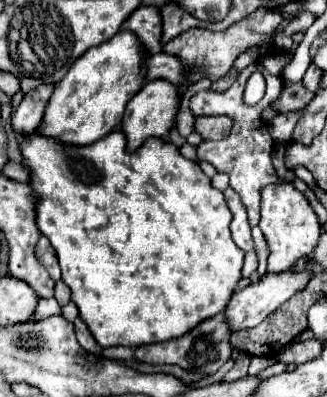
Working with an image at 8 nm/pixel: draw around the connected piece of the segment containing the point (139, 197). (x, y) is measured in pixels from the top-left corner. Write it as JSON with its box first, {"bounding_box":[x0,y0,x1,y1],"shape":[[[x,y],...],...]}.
{"bounding_box":[21,130,243,348],"shape":[[[113,130],[105,138],[89,144],[89,146],[69,146],[61,144],[53,138],[45,138],[41,134],[31,134],[31,140],[21,140],[21,156],[27,168],[31,170],[31,188],[35,194],[39,194],[37,202],[37,226],[43,236],[49,238],[53,244],[59,266],[61,266],[61,280],[71,288],[71,300],[79,308],[79,318],[87,324],[91,336],[101,348],[109,346],[145,346],[155,342],[165,342],[171,338],[179,338],[193,330],[199,322],[213,318],[215,314],[223,312],[227,308],[227,302],[231,300],[233,292],[237,290],[237,284],[241,280],[241,268],[243,268],[243,250],[233,242],[229,232],[231,212],[225,204],[223,192],[215,190],[211,186],[211,180],[203,174],[203,170],[197,166],[197,162],[187,160],[181,156],[179,148],[171,142],[163,142],[159,138],[149,138],[139,150],[133,154],[125,152],[125,136],[121,130]]]}

